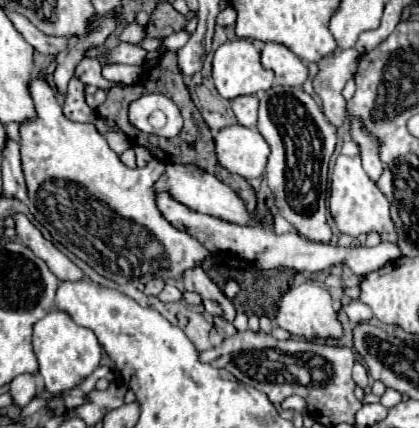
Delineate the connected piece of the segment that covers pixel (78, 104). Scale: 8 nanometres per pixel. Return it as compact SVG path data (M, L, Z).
M73 77L69 81L69 91L65 95L65 101L63 101L63 113L67 119L71 121L79 121L79 123L95 123L97 121L97 115L95 111L91 111L85 103L85 95L83 95L83 83Z

